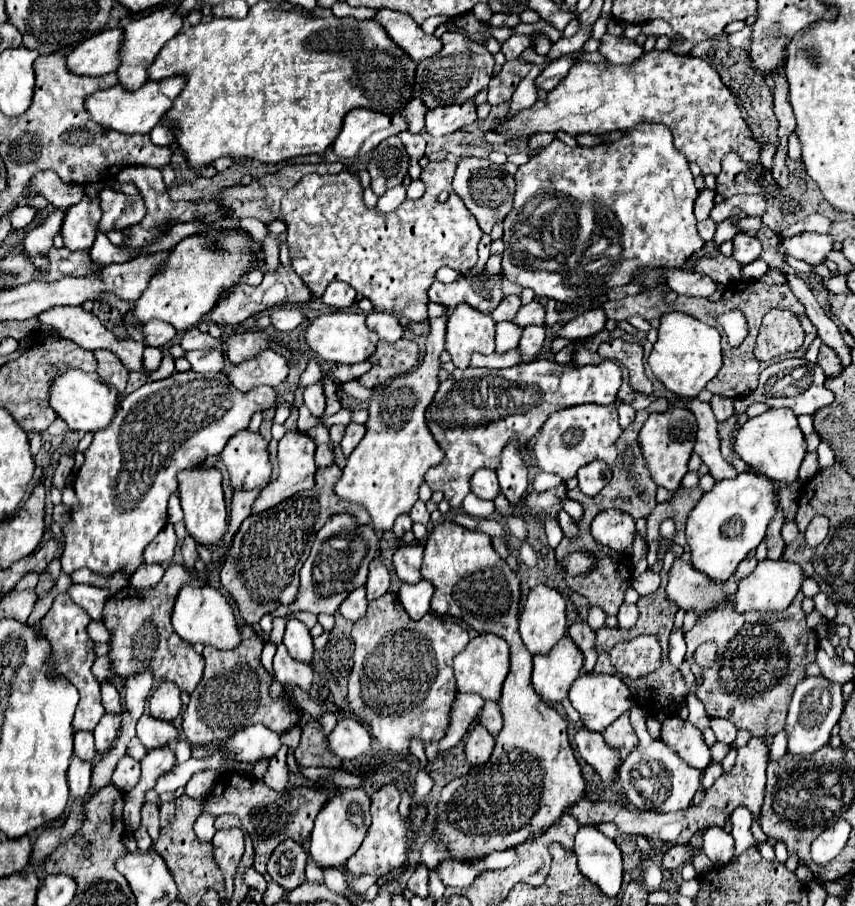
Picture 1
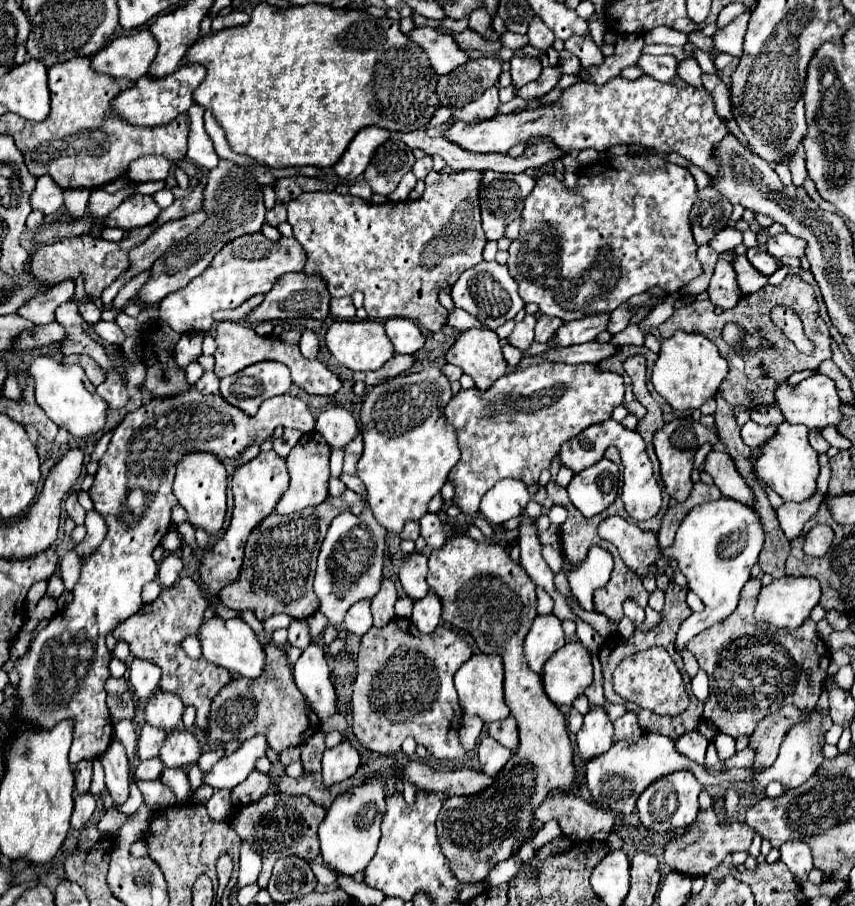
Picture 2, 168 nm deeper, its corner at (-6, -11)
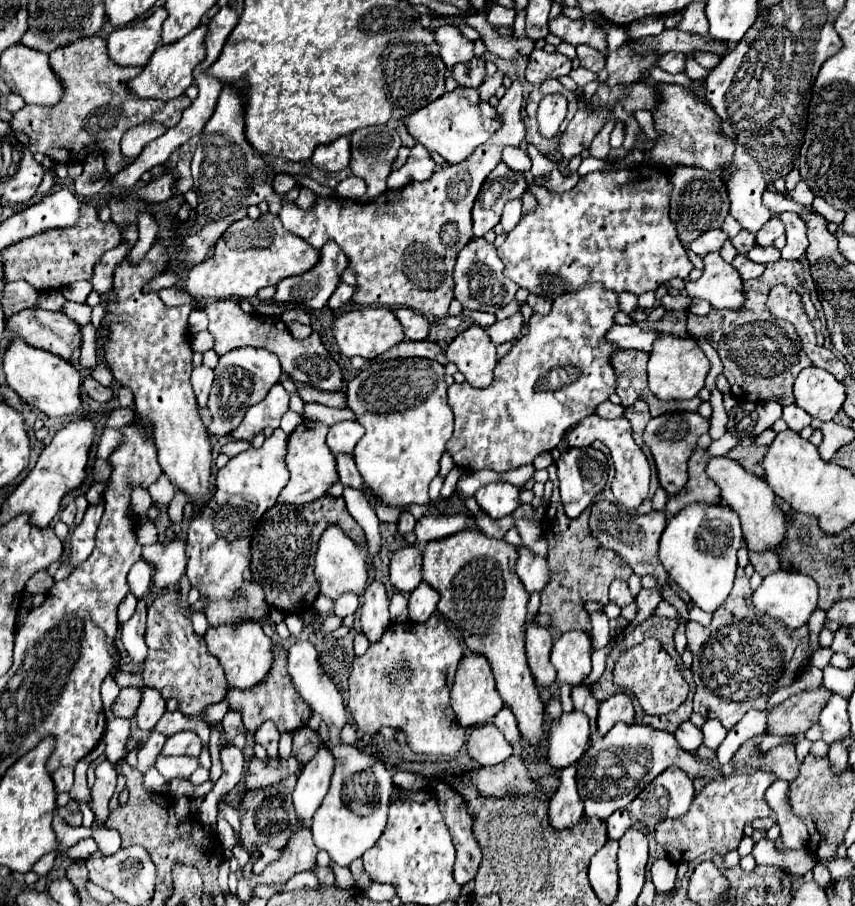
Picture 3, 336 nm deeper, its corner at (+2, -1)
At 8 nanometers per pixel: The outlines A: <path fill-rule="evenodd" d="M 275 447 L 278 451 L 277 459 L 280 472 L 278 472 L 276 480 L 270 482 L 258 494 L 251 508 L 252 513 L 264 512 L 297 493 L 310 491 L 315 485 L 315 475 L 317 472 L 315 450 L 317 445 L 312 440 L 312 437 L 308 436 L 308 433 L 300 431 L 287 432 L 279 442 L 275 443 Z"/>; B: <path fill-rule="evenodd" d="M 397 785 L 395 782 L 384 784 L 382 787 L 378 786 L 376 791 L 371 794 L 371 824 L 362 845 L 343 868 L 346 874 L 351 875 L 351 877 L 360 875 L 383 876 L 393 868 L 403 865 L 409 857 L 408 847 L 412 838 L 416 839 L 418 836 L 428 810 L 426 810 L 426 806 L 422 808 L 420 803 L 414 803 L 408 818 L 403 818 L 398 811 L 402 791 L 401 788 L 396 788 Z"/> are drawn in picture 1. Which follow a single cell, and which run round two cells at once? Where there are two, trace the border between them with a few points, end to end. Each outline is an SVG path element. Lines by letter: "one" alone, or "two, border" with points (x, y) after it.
A: one
B: one

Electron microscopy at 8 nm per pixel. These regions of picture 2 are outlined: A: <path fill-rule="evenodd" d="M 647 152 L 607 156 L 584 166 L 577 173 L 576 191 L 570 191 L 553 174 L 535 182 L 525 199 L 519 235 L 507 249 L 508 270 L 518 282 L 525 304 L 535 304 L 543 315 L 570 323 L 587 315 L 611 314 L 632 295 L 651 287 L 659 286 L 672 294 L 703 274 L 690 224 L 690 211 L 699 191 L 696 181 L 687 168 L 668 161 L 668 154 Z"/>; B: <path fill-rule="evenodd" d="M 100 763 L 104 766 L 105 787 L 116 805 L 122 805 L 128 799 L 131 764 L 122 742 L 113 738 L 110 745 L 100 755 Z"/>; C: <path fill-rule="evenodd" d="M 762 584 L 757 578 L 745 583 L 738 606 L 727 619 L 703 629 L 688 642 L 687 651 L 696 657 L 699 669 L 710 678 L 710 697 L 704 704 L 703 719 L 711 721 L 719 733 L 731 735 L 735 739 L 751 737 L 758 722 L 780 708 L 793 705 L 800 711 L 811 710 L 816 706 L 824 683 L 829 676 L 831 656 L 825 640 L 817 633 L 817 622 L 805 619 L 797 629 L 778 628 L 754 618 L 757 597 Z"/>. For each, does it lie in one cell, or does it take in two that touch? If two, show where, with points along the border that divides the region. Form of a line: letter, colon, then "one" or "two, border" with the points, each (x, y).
A: one
B: one
C: one

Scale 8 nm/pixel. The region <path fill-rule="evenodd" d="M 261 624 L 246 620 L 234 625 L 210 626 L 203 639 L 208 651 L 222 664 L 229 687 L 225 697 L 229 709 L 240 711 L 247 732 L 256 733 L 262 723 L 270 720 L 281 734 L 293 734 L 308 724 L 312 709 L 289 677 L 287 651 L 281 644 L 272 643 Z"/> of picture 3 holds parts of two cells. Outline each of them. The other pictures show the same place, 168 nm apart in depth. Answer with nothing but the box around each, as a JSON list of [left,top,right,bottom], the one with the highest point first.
[[203,620,274,690],[226,644,312,734]]

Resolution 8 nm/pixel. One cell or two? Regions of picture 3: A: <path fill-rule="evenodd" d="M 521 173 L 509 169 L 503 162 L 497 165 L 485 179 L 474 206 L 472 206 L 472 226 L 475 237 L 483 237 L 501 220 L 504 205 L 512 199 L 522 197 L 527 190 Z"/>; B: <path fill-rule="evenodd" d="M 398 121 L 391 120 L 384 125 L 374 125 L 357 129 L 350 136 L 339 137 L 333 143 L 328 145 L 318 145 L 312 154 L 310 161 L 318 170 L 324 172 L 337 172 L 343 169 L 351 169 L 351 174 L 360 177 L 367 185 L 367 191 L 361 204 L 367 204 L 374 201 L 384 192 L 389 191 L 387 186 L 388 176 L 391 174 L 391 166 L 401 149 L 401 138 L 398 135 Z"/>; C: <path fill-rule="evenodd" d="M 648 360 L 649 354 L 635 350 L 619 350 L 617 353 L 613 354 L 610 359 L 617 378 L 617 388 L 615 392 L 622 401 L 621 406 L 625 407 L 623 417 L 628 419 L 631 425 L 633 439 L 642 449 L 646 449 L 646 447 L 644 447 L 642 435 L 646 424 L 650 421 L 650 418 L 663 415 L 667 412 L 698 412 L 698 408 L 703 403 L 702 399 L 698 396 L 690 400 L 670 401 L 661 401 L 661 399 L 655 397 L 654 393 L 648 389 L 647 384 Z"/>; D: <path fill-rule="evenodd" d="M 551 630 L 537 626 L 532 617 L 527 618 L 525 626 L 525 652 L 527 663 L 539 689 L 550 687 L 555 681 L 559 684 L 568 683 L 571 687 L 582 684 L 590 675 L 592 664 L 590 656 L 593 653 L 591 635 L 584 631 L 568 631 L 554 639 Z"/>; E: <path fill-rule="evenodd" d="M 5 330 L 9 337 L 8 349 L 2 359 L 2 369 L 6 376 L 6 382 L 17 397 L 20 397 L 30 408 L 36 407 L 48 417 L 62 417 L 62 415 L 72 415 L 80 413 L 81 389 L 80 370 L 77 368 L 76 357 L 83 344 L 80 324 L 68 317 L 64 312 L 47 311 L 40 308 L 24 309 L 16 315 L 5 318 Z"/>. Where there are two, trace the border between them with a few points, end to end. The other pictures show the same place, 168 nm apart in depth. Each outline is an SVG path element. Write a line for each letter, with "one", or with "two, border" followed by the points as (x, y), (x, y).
A: one
B: two, border (349, 136), (350, 152), (349, 167)
C: two, border (625, 408), (640, 399), (647, 405), (651, 417)
D: two, border (554, 639), (550, 650), (550, 661), (556, 671), (556, 680)
E: two, border (10, 335), (18, 335), (38, 348), (73, 362)

